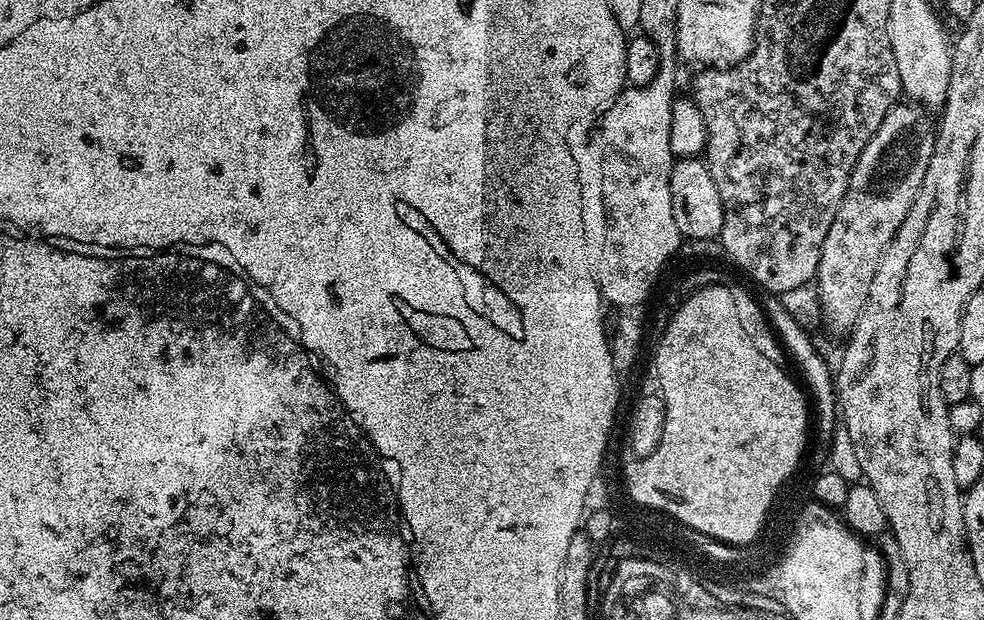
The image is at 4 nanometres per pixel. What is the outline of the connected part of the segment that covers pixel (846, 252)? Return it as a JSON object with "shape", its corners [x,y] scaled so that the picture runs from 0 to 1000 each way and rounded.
{"shape":[[[913,165],[902,179],[900,190],[896,190],[896,203],[892,203],[888,223],[880,229],[864,281],[856,332],[852,332],[848,358],[843,358],[843,377],[839,377],[839,390],[835,390],[835,410],[827,453],[837,523],[846,535],[861,539],[870,524],[870,515],[876,506],[876,494],[884,474],[884,455],[888,455],[896,410],[917,365],[921,345],[925,345],[925,332],[941,287],[941,268],[945,268],[945,255],[951,234],[949,194],[943,187],[946,187],[944,176],[930,165]]]}

